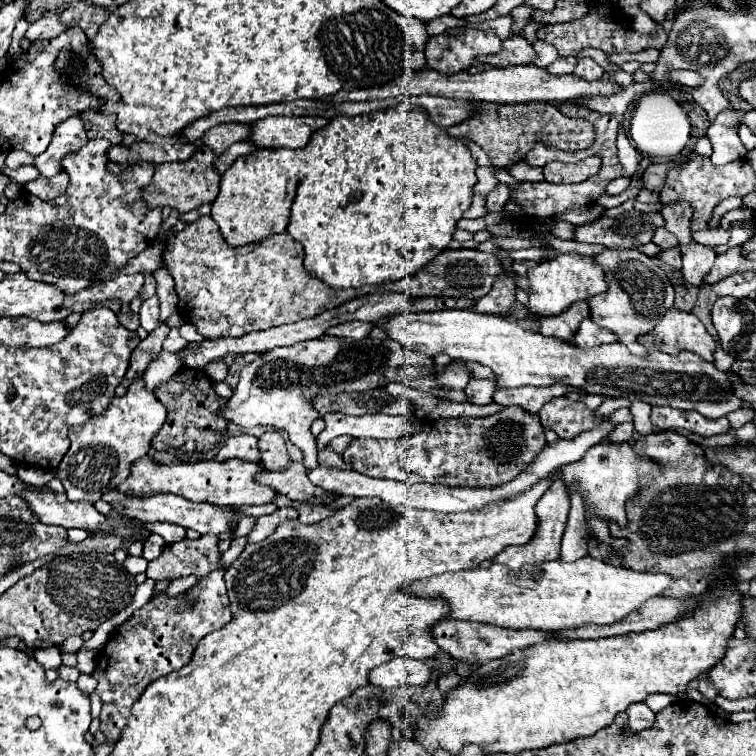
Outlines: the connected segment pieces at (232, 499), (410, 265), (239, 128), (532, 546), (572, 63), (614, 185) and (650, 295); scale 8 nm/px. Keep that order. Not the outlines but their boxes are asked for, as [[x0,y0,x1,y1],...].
[[118,456,278,506],[212,100,476,290],[202,122,252,156],[492,480,570,569],[546,56,578,74],[606,178,630,194],[588,248,674,354]]

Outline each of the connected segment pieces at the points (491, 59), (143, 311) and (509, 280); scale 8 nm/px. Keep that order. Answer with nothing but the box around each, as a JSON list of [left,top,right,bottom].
[[478,36,536,68],[140,296,162,332],[474,258,516,316]]

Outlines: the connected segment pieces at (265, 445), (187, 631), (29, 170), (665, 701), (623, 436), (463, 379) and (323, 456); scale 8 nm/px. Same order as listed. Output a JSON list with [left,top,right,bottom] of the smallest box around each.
[[260,432,290,470],[92,568,232,742],[1,166,40,185],[646,694,676,712],[608,424,634,444],[436,360,470,390],[318,446,348,468]]

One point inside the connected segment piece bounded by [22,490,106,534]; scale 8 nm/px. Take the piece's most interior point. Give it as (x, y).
(53, 508)

